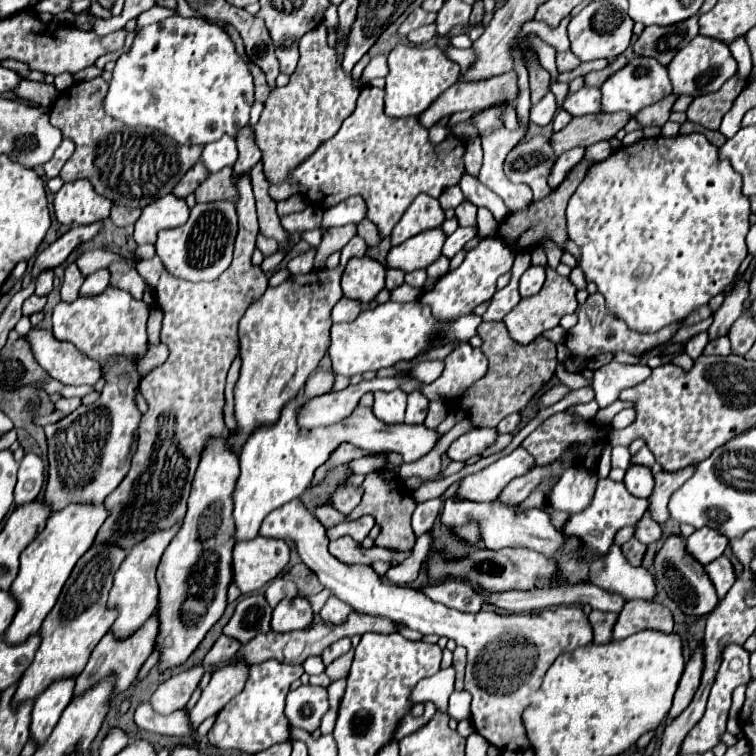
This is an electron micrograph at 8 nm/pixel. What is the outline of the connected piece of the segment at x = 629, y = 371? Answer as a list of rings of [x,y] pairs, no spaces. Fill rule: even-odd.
[[[608,363],[594,371],[594,393],[600,407],[608,407],[618,399],[620,389],[634,387],[648,379],[650,367],[646,365],[622,365],[622,363]]]

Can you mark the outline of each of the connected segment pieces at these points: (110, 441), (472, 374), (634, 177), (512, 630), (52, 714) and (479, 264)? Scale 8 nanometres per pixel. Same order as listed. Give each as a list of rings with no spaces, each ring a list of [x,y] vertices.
[[[110,357],[102,365],[102,377],[106,385],[92,405],[80,405],[62,421],[44,427],[48,437],[48,485],[44,499],[52,505],[54,513],[68,503],[102,503],[128,473],[140,423],[136,393],[142,375],[136,369],[136,361]]]
[[[456,343],[458,347],[444,359],[444,373],[430,385],[424,385],[420,391],[430,399],[446,401],[466,391],[478,377],[488,369],[488,361],[480,349],[470,347],[468,343]]]
[[[700,133],[678,135],[678,137],[672,137],[672,139],[666,139],[666,137],[642,139],[642,141],[634,143],[634,145],[630,145],[630,147],[620,147],[606,161],[594,163],[590,167],[588,175],[578,185],[578,189],[572,195],[572,199],[568,203],[568,209],[566,209],[568,235],[582,249],[580,269],[584,271],[586,281],[594,281],[598,285],[598,291],[604,295],[608,309],[616,317],[624,319],[628,323],[628,327],[632,327],[636,331],[656,333],[658,329],[662,329],[662,327],[666,327],[670,323],[676,323],[676,321],[688,317],[694,309],[698,309],[700,305],[706,305],[714,295],[722,293],[724,287],[730,285],[730,281],[734,279],[740,263],[748,255],[746,233],[750,229],[750,223],[748,223],[750,201],[748,201],[748,197],[742,195],[740,187],[742,187],[740,175],[732,169],[730,161],[728,159],[720,159],[718,157],[718,147],[714,147],[712,143],[708,143],[708,139],[704,135],[700,135]]]
[[[298,499],[272,511],[262,523],[260,535],[268,539],[294,539],[298,545],[298,555],[318,575],[320,583],[330,589],[332,595],[348,603],[354,611],[382,615],[424,635],[436,633],[466,647],[468,659],[464,688],[472,695],[470,721],[476,733],[498,749],[528,749],[528,739],[524,735],[524,727],[520,725],[520,715],[528,705],[528,697],[542,685],[548,667],[560,653],[588,645],[594,637],[590,621],[578,605],[560,605],[536,613],[500,615],[496,611],[480,611],[470,615],[434,603],[424,593],[408,585],[400,587],[384,583],[370,565],[344,565],[328,553],[326,529]]]
[[[76,677],[58,679],[38,695],[32,709],[32,725],[30,725],[30,733],[38,741],[38,745],[42,745],[48,739],[62,711],[72,701],[74,685],[76,685]]]
[[[488,235],[478,243],[478,247],[466,253],[462,265],[456,271],[450,271],[438,279],[434,291],[422,293],[420,301],[424,305],[430,305],[432,315],[438,317],[440,321],[450,321],[454,317],[468,315],[472,313],[474,307],[492,299],[492,295],[496,293],[496,279],[508,273],[512,269],[512,263],[514,263],[514,251],[508,249],[508,245],[496,235]]]

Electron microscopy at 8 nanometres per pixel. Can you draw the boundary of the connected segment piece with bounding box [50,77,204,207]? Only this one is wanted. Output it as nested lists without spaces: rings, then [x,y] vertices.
[[[96,77],[96,79],[80,81],[76,85],[68,87],[52,103],[52,107],[50,107],[50,123],[54,127],[58,127],[62,131],[62,135],[72,139],[74,145],[76,145],[72,157],[62,167],[60,177],[62,177],[64,183],[70,183],[70,181],[76,181],[76,179],[88,179],[94,185],[98,195],[110,199],[116,205],[146,207],[152,201],[172,193],[172,189],[184,177],[184,173],[200,159],[200,153],[202,153],[204,147],[202,145],[184,147],[184,145],[178,145],[168,135],[164,135],[164,133],[160,133],[156,129],[128,127],[122,121],[116,121],[116,119],[108,117],[104,113],[104,101],[102,101],[106,97],[106,93],[108,93],[108,83],[102,77]]]

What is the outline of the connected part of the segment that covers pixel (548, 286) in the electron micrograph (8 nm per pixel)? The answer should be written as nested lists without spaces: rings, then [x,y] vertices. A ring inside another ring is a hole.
[[[554,269],[546,271],[546,283],[540,289],[540,293],[522,299],[506,317],[504,317],[504,325],[510,333],[510,337],[520,343],[520,345],[528,345],[532,343],[538,335],[542,335],[548,329],[554,329],[558,325],[558,321],[566,315],[566,313],[574,313],[578,307],[576,303],[576,287],[570,283],[568,277],[560,277]]]

